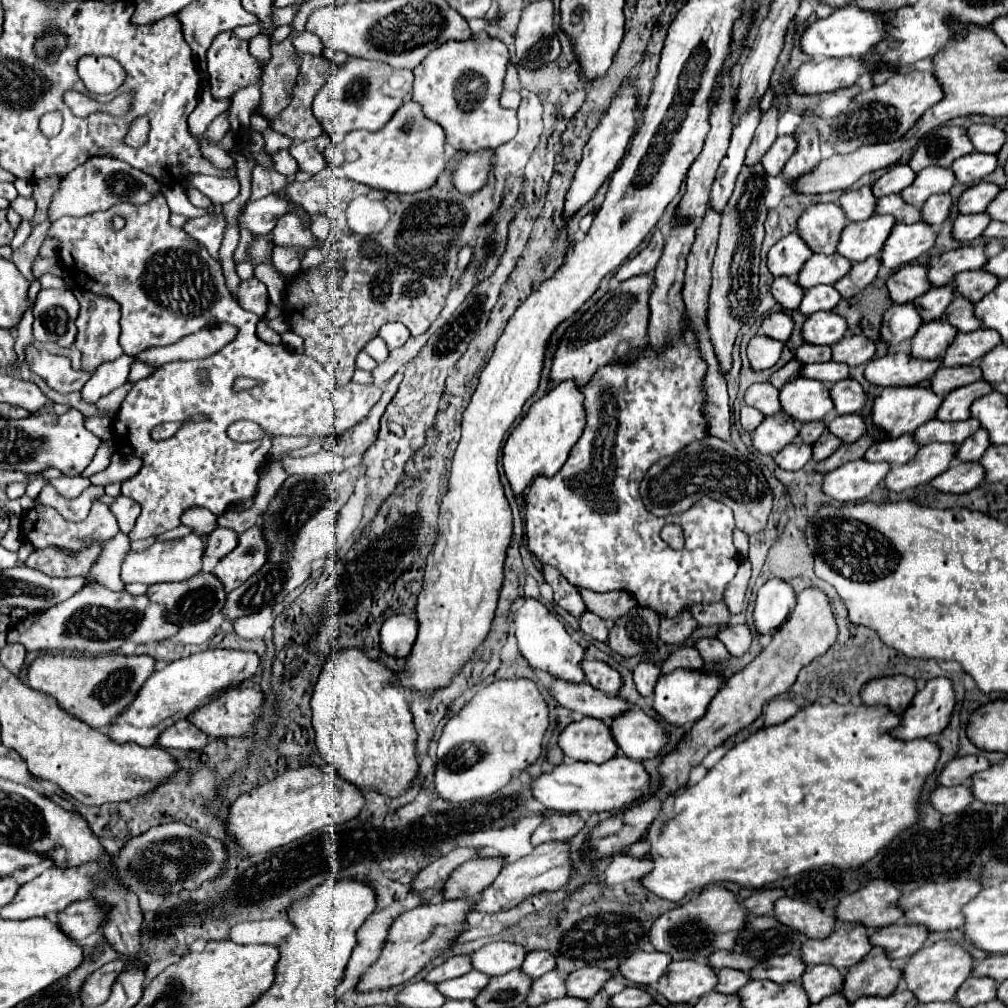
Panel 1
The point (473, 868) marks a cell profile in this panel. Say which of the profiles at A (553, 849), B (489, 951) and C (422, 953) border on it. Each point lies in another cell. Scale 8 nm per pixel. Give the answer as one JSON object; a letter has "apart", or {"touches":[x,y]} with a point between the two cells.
{"A":{"touches":[492,880]},"B":"apart","C":{"touches":[458,898]}}

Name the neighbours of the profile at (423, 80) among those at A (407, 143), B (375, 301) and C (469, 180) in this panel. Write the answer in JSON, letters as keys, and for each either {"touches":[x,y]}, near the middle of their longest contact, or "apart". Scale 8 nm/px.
{"A":{"touches":[429,118]},"B":{"touches":[515,133]},"C":{"touches":[479,149]}}

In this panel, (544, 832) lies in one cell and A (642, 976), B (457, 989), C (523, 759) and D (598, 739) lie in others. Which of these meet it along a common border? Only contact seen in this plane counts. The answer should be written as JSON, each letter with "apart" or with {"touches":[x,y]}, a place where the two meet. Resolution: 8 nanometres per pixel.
{"A":"apart","B":"apart","C":"apart","D":"apart"}

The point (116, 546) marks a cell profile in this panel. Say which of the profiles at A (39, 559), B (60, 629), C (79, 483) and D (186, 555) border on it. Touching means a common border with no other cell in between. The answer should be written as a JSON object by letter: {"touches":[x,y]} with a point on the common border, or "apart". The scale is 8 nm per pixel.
{"A":{"touches":[96,558]},"B":{"touches":[107,587]},"C":"apart","D":{"touches":[120,567]}}

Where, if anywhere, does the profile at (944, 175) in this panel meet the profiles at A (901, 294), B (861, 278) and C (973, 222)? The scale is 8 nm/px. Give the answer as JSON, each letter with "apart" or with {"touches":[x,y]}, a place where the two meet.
{"A":"apart","B":"apart","C":"apart"}

